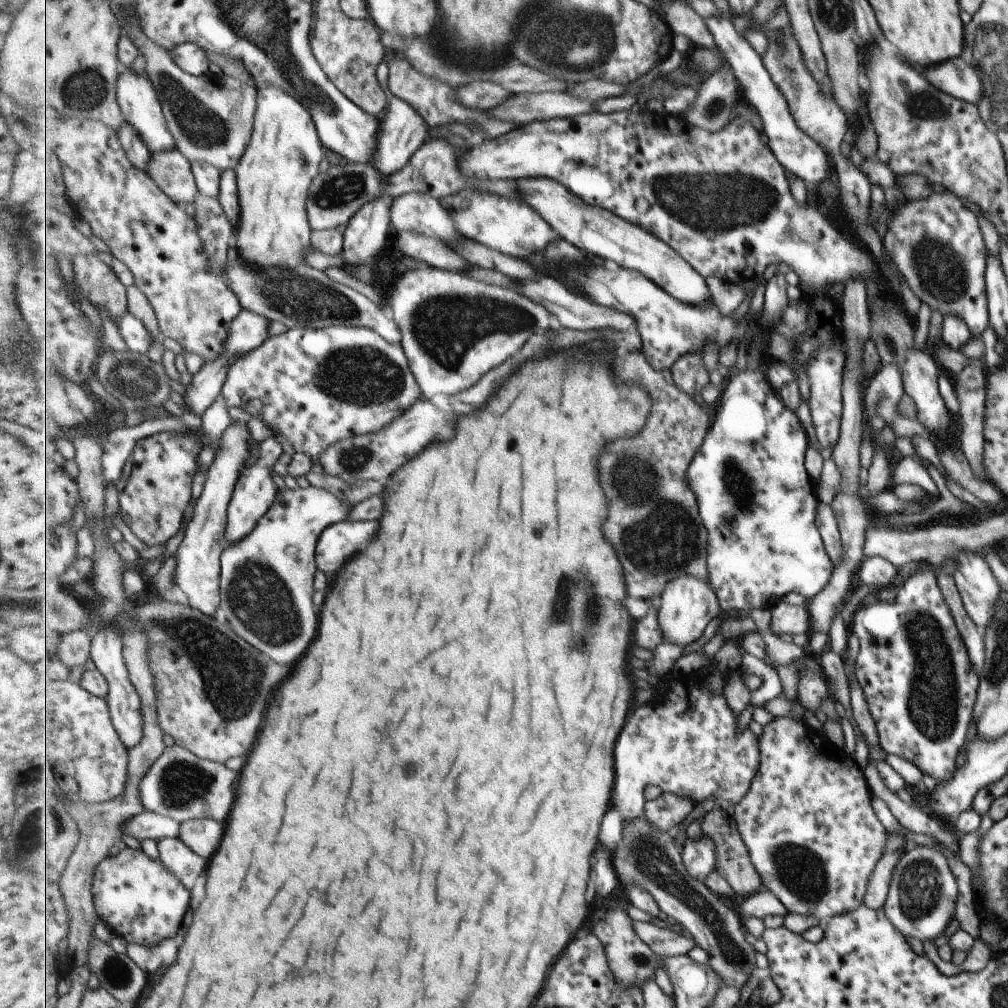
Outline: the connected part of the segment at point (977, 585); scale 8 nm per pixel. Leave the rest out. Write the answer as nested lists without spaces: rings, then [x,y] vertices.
[[[958,554],[958,570],[954,574],[970,620],[978,628],[985,628],[994,618],[1001,587],[992,576],[988,564],[976,554]]]

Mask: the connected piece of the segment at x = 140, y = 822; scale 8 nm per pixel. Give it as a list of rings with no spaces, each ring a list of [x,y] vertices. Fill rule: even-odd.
[[[146,810],[129,818],[123,827],[125,834],[138,840],[152,839],[156,842],[168,837],[179,837],[181,833],[181,823],[177,820]]]

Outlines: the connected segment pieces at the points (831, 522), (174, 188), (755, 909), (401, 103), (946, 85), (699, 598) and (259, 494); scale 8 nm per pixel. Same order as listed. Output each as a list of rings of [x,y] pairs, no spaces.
[[[822,501],[818,502],[816,524],[830,560],[835,567],[840,565],[844,560],[841,534],[834,511],[830,505],[824,504]]]
[[[176,148],[153,152],[147,172],[175,201],[186,205],[200,192],[195,168],[196,164]]]
[[[764,888],[751,897],[746,898],[739,908],[739,913],[745,924],[746,919],[758,917],[759,919],[768,916],[788,916],[791,910],[774,894],[774,891]]]
[[[393,94],[389,112],[383,120],[380,148],[370,165],[379,168],[385,175],[393,175],[398,172],[432,138],[430,128],[424,115],[419,113],[413,104]]]
[[[962,58],[948,60],[948,64],[924,68],[924,76],[930,80],[932,86],[961,101],[976,105],[983,95],[983,81],[977,70],[970,62],[966,64]]]
[[[688,574],[673,579],[661,599],[663,607],[659,612],[659,620],[663,626],[664,636],[667,638],[666,642],[680,644],[683,647],[698,642],[706,634],[710,622],[723,614],[719,596],[710,581]]]
[[[273,434],[260,444],[257,452],[258,460],[251,467],[246,468],[239,480],[229,508],[229,527],[227,530],[229,544],[238,543],[239,540],[244,540],[248,535],[251,535],[261,520],[271,511],[279,497],[281,489],[277,482],[274,482],[274,466],[280,460],[280,456],[284,454],[284,446],[276,438],[276,434]]]

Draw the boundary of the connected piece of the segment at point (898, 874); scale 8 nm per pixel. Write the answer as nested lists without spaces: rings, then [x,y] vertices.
[[[922,845],[914,846],[906,850],[895,866],[882,909],[904,938],[933,940],[954,919],[957,890],[957,880],[945,854]]]

